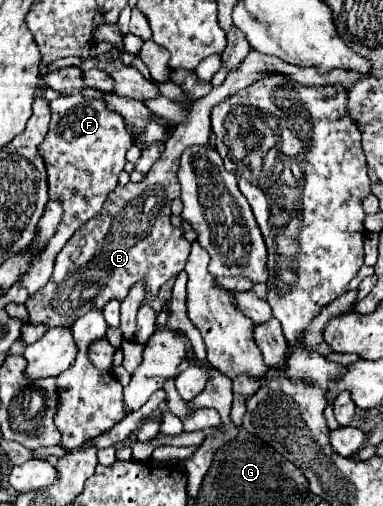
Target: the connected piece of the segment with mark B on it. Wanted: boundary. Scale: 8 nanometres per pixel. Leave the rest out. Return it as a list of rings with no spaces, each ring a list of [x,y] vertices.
[[[249,50],[245,62],[241,62],[237,70],[231,70],[221,86],[215,86],[205,98],[199,98],[191,106],[189,116],[181,126],[177,126],[171,132],[169,140],[165,142],[161,158],[147,172],[147,176],[141,182],[129,182],[127,186],[117,186],[113,192],[109,192],[101,212],[95,214],[89,222],[81,224],[79,230],[73,234],[73,238],[69,238],[69,242],[55,258],[55,270],[47,286],[29,296],[29,300],[25,302],[31,324],[45,324],[49,328],[53,326],[69,328],[77,318],[87,314],[91,306],[103,308],[109,300],[121,302],[127,296],[129,288],[143,278],[151,278],[151,292],[147,292],[147,298],[155,296],[171,276],[177,276],[185,268],[191,242],[185,238],[185,232],[181,228],[175,228],[171,224],[171,206],[169,206],[171,200],[179,196],[179,182],[177,182],[179,156],[187,146],[207,144],[211,130],[209,122],[211,106],[237,94],[241,88],[251,86],[257,78],[261,78],[261,74],[265,74],[265,70],[277,70],[277,74],[289,74],[289,78],[305,86],[339,84],[345,86],[345,90],[351,90],[351,86],[367,78],[367,74],[353,74],[349,70],[331,70],[331,74],[321,74],[315,66],[301,68],[281,62],[279,58],[261,54],[257,50]]]

